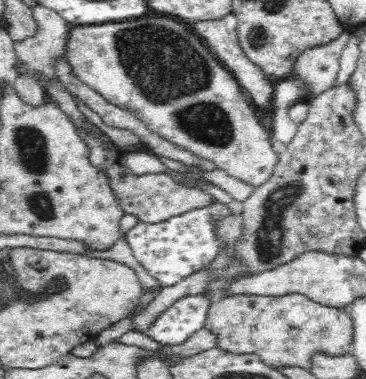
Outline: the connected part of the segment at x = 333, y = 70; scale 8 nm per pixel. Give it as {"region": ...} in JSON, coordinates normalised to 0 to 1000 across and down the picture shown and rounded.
{"region":[[[934,84],[910,108],[820,135],[790,203],[825,206],[847,227],[839,266],[913,230],[929,145],[954,95],[951,87]]]}

